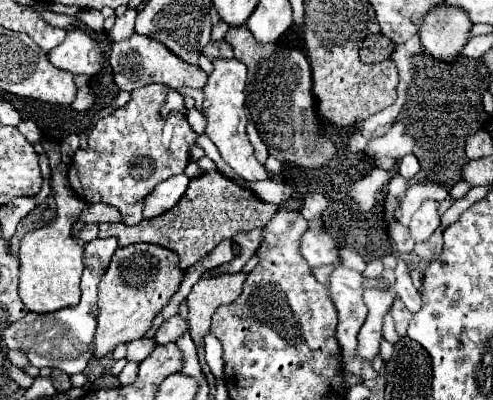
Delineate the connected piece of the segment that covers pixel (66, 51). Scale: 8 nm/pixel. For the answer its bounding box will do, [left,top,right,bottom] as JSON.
[49,29,103,75]

